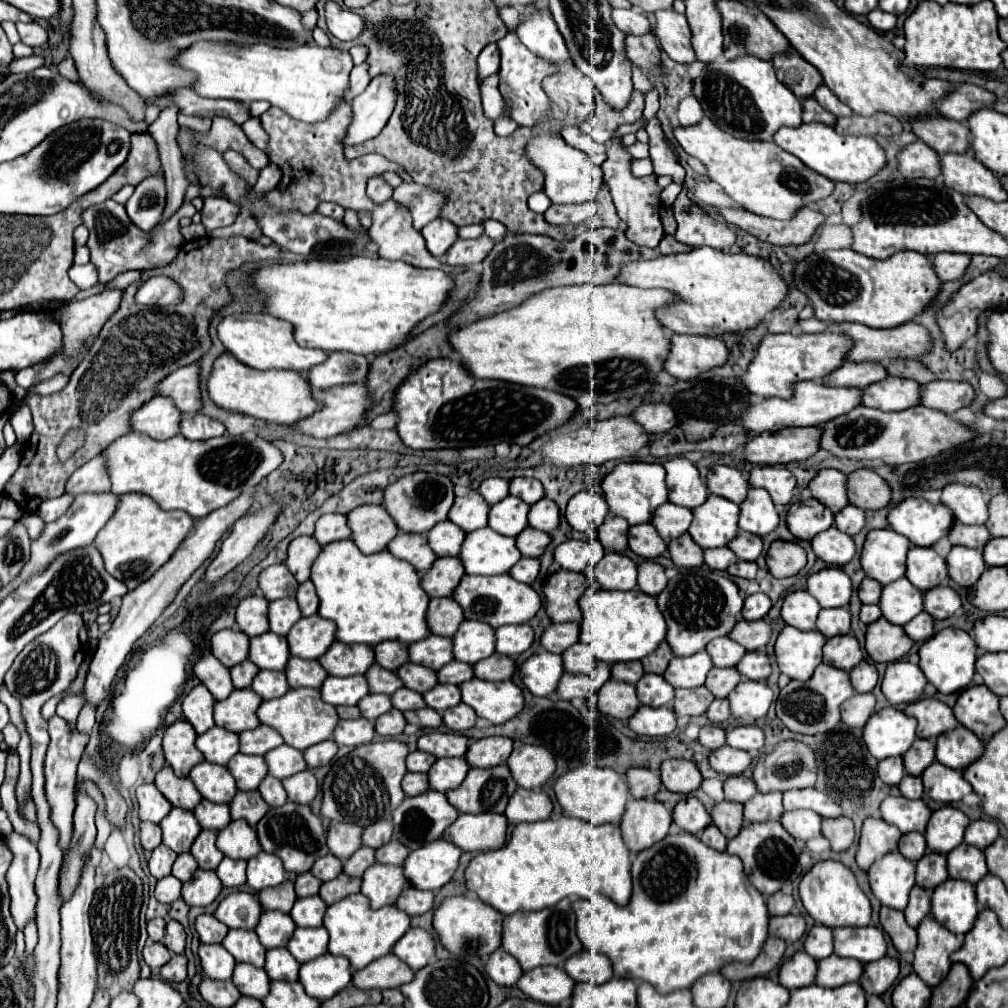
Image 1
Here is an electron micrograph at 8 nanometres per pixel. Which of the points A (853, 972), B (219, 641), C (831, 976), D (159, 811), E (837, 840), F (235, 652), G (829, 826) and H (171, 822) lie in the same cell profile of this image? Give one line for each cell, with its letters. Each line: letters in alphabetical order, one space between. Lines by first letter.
A C
B F
D
E G
H

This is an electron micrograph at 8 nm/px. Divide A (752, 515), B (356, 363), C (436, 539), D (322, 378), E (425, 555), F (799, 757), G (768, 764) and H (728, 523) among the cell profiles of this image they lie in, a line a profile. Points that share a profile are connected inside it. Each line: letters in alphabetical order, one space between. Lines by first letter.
A
B D
C
E
F G
H

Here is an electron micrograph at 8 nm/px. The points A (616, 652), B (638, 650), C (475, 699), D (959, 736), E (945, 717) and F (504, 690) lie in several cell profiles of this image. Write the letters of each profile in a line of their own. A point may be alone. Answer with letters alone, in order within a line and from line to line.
A B
C F
D
E

